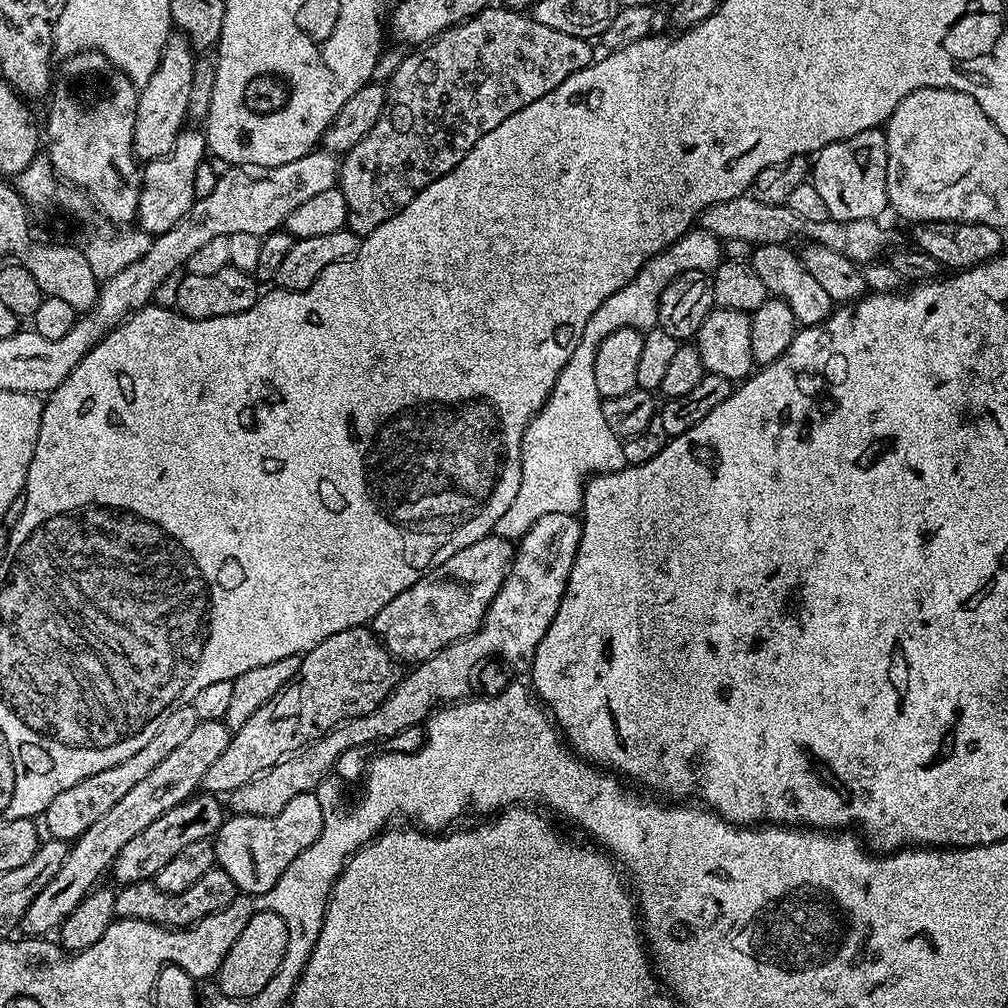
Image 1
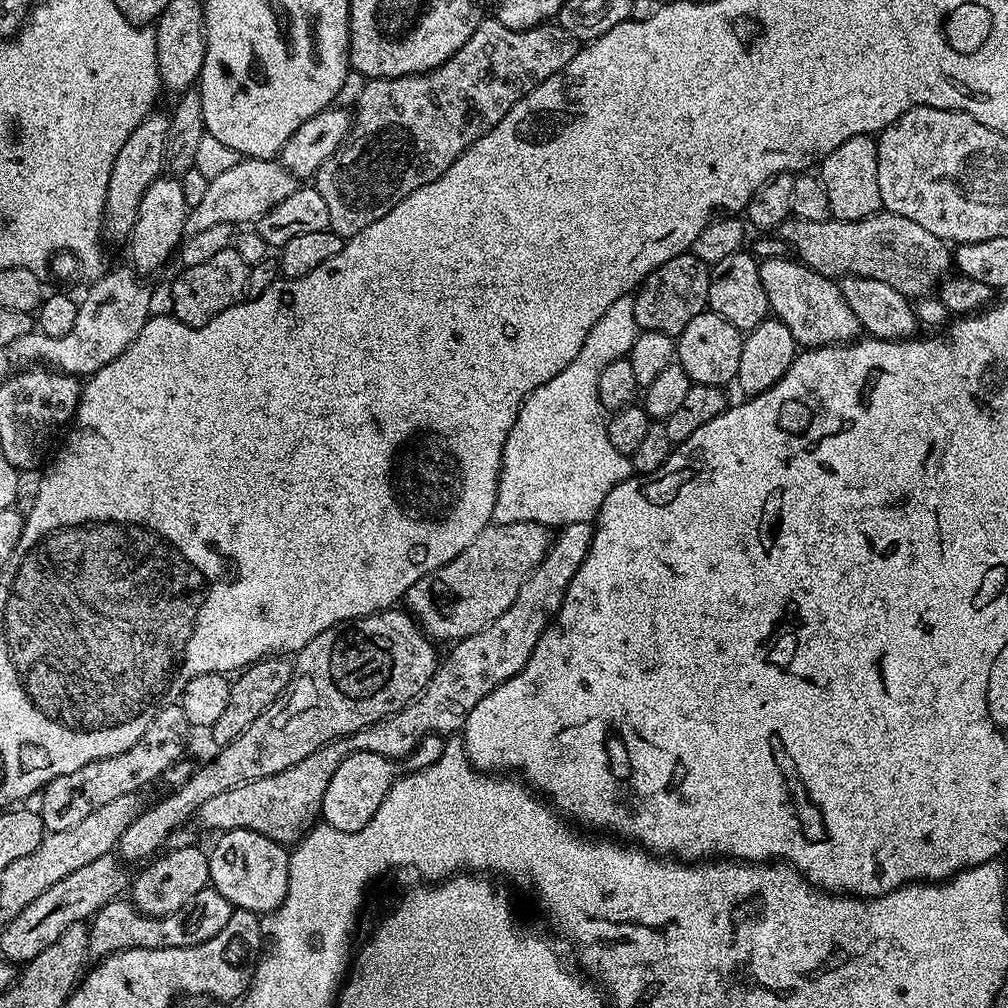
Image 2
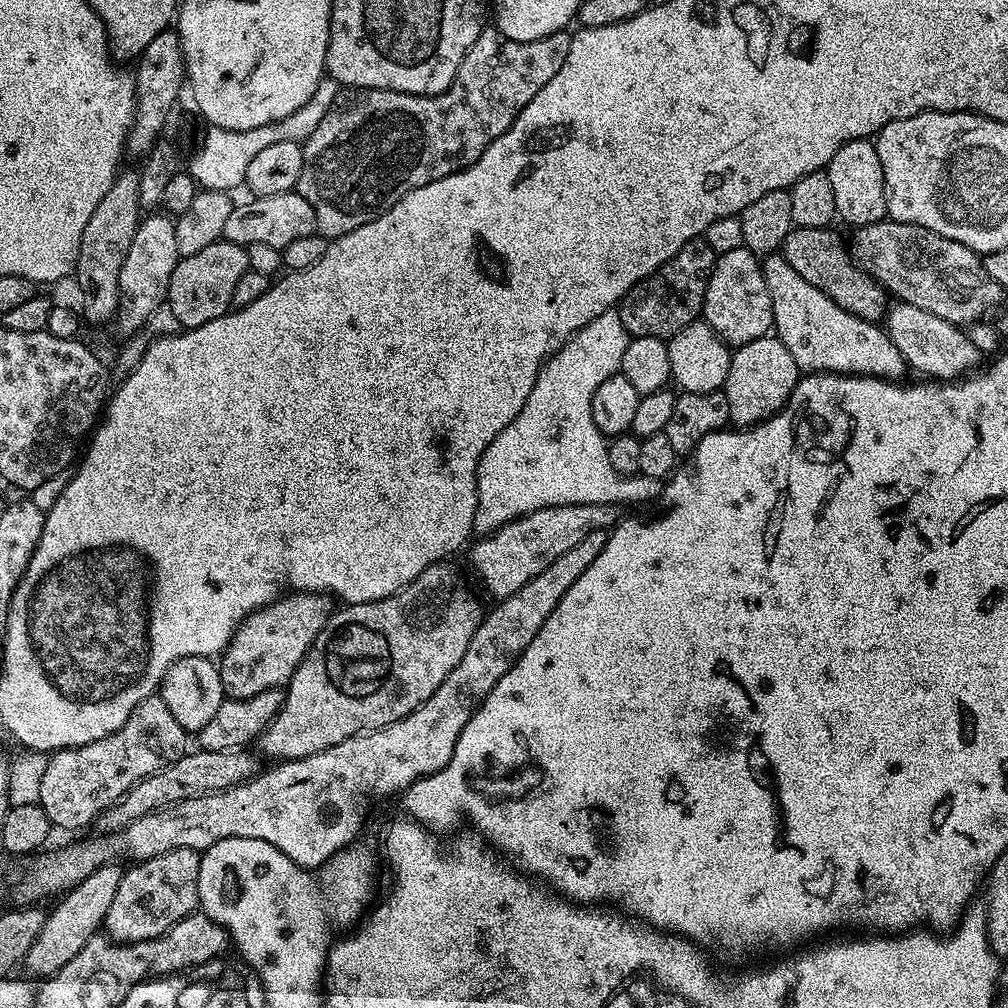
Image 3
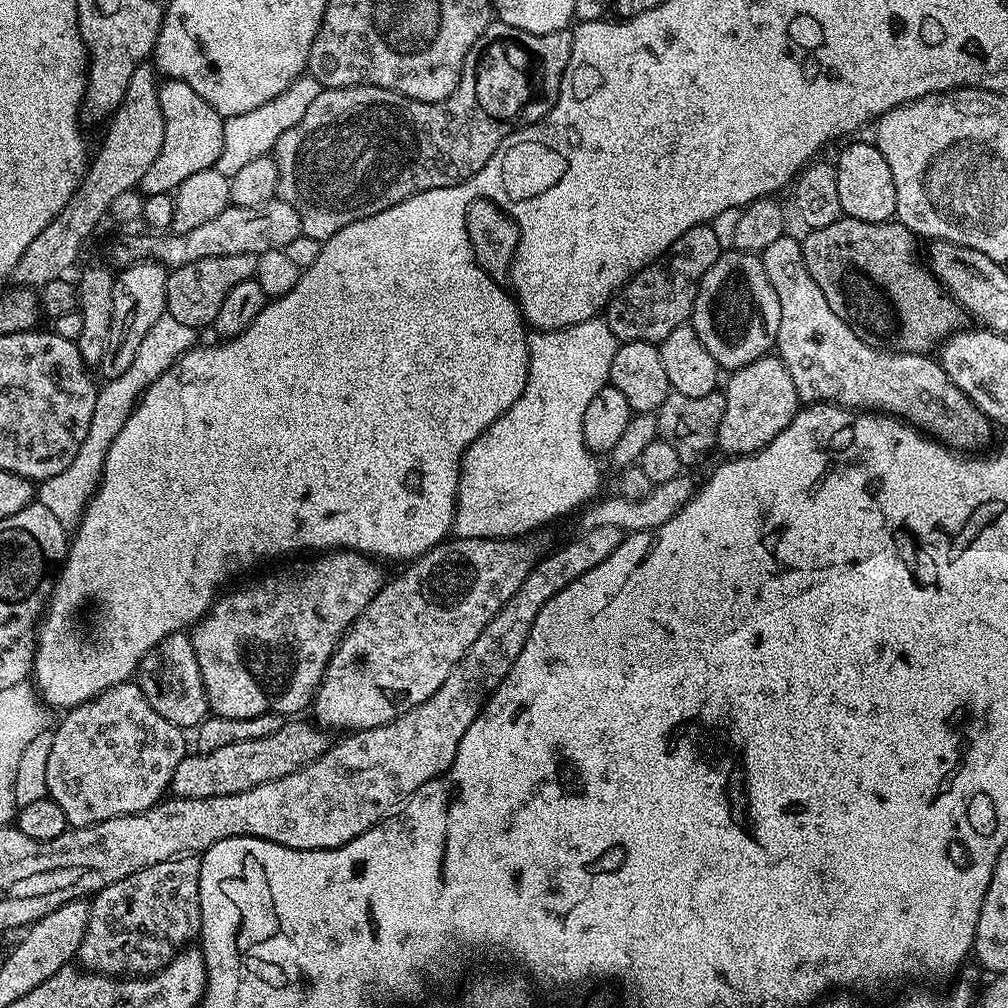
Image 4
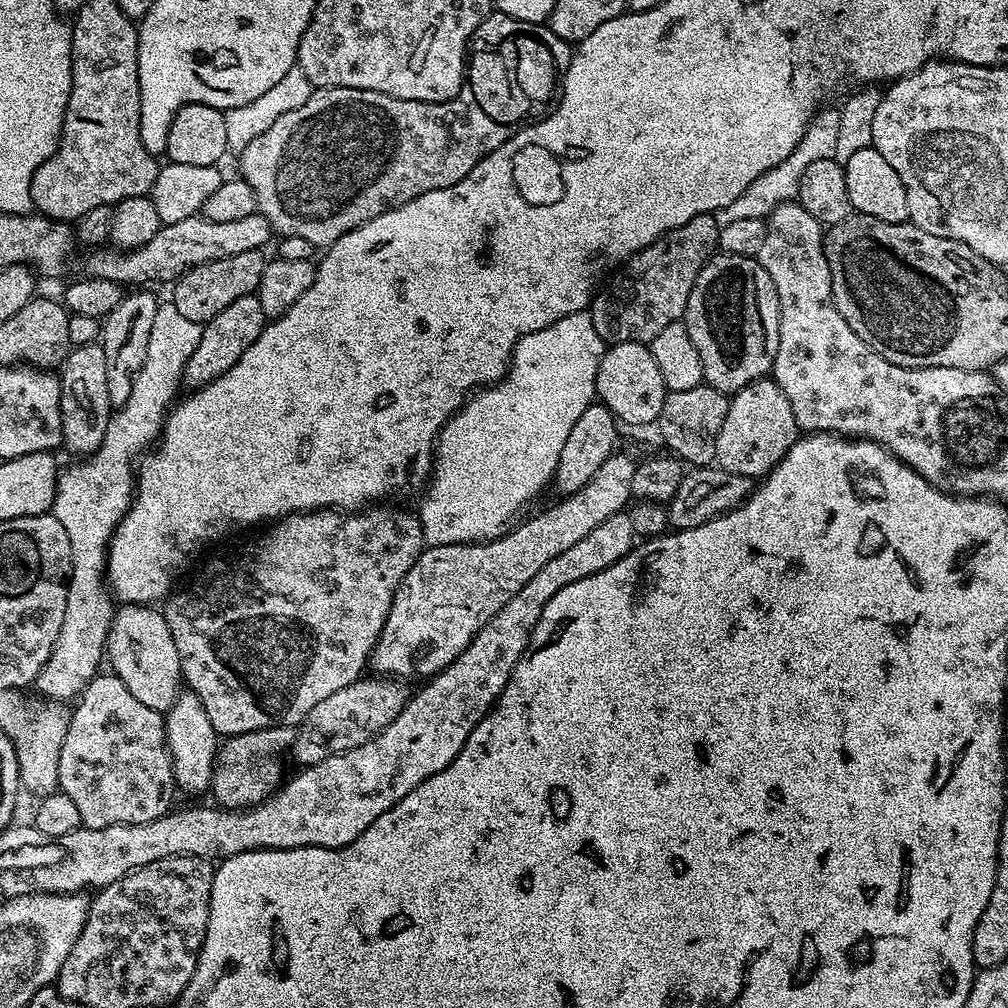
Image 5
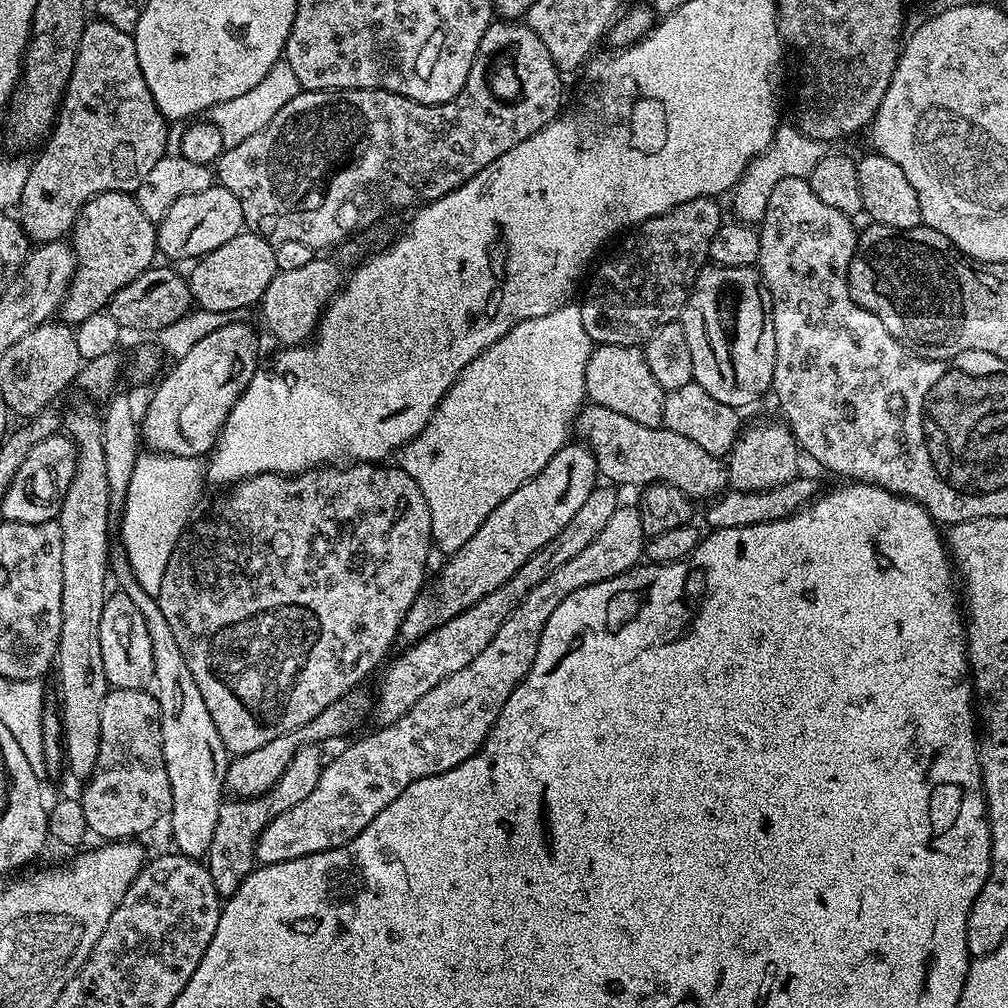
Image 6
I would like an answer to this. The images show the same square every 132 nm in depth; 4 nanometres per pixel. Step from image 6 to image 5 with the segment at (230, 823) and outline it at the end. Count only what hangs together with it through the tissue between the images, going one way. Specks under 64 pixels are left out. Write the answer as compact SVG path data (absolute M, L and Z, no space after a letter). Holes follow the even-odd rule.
M295 727L250 730L250 734L227 737L217 747L216 765L212 767L210 796L216 799L213 801L225 810L247 810L273 796L285 779L276 752L291 753L295 740Z

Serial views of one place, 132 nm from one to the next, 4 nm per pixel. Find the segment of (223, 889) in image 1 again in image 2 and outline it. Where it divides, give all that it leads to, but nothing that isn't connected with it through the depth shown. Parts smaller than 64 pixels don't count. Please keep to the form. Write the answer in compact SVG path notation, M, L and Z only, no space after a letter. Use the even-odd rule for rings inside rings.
M211 886L198 890L198 894L194 894L194 898L190 898L186 906L165 916L142 914L128 898L111 900L90 921L88 954L92 958L103 958L114 952L121 952L123 948L173 948L201 944L224 929L226 922L230 922L232 911L234 909L231 902Z

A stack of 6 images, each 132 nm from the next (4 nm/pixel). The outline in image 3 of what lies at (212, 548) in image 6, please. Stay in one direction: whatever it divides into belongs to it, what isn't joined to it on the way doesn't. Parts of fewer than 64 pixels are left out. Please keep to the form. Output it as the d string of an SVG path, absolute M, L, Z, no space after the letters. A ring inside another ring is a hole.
M292 592L245 616L218 660L225 697L241 700L262 694L262 690L284 688L322 626L326 626L330 615L328 600L319 592Z

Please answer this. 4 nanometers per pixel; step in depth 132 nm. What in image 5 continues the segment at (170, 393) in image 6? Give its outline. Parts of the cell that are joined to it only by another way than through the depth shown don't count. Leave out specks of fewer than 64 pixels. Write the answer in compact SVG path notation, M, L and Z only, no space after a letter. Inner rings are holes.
M259 295L243 296L230 302L230 306L222 310L222 314L203 325L202 342L198 342L198 350L190 354L190 362L186 362L183 383L189 384L189 389L195 390L226 374L226 370L230 370L230 366L234 366L242 358L242 354L246 354L246 350L256 341L258 334L262 334L265 323L266 317Z

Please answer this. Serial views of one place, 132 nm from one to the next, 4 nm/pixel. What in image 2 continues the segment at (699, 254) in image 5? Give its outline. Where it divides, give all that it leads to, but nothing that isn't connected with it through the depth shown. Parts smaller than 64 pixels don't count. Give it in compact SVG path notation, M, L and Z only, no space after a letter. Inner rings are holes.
M691 251L670 258L670 262L650 273L632 296L637 326L645 332L657 332L673 338L679 336L682 330L686 330L690 318L698 318L698 314L708 308L711 281L709 265L701 262Z

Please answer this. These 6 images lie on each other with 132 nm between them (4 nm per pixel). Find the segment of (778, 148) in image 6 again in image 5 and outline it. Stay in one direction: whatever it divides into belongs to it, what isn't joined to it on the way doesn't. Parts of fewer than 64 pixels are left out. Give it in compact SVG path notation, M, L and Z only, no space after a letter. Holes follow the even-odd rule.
M826 108L818 112L804 131L803 138L794 152L778 166L772 167L765 174L759 175L750 182L750 186L731 203L729 211L734 214L747 214L750 217L765 219L778 205L793 201L797 197L798 186L801 185L802 176L810 163L821 161L823 158L835 159L840 118L837 109L827 110Z

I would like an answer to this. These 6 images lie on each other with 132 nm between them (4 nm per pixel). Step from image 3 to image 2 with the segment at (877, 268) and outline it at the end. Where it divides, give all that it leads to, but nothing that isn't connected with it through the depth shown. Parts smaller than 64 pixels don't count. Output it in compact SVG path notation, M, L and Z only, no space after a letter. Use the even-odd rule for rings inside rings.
M881 210L875 212L873 216L867 216L861 220L838 220L835 218L829 218L822 222L810 222L809 220L798 220L795 218L789 218L782 221L778 229L778 235L781 240L789 249L794 251L795 259L799 260L801 264L806 265L808 268L812 268L818 274L823 276L830 276L833 278L840 278L843 276L861 276L862 278L878 278L878 282L886 282L886 286L894 286L894 290L898 290L898 294L907 296L909 298L927 297L929 294L937 291L938 285L945 277L953 271L954 268L954 256L950 251L949 245L945 241L940 240L934 234L930 234L930 230L926 230L923 226L918 226L918 222L910 222L910 218L902 218L902 214L894 214L887 210Z

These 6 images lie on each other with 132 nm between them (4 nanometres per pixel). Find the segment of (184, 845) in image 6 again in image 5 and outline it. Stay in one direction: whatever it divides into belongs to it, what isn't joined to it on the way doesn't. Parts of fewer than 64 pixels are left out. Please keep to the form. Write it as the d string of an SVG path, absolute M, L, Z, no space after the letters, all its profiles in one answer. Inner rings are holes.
M191 690L181 691L176 701L168 707L164 716L164 733L172 759L172 779L175 787L184 792L207 793L212 782L212 767L216 765L218 737L214 726L210 726L206 706L198 702Z

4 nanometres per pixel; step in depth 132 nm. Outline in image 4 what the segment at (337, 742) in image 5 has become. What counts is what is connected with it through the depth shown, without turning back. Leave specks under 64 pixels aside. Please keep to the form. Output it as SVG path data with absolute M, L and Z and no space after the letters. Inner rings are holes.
M304 718L289 719L278 730L274 730L274 734L266 734L262 738L230 742L230 746L209 752L185 754L182 762L178 762L178 770L174 770L172 775L171 795L181 800L193 800L242 794L266 782L286 778L286 774L301 772L307 764L313 764L323 752L328 751L330 739L325 729L300 719Z

